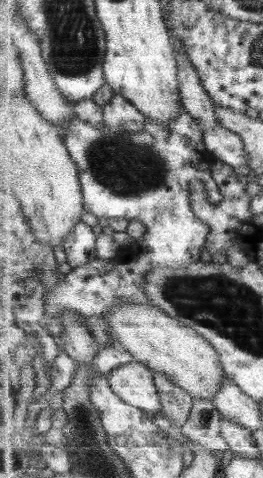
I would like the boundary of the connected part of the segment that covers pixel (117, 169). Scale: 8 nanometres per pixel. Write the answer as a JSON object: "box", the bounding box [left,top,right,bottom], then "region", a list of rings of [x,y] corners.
{"box":[46,106,223,318],"region":[[[182,106],[180,115],[170,123],[159,123],[151,117],[146,118],[146,126],[142,131],[113,131],[95,129],[79,117],[74,117],[59,127],[71,157],[78,163],[80,182],[84,195],[84,207],[90,214],[99,219],[141,221],[147,226],[147,234],[137,243],[131,259],[123,266],[112,267],[109,260],[94,259],[82,267],[75,267],[67,275],[59,287],[49,293],[46,291],[46,310],[48,317],[61,318],[66,310],[84,316],[109,315],[120,303],[153,303],[146,294],[148,273],[156,267],[187,267],[201,259],[201,247],[206,245],[211,228],[207,221],[195,217],[191,209],[191,183],[202,181],[206,197],[211,204],[223,201],[223,194],[214,180],[213,167],[216,157],[208,151],[204,142],[202,125]]]}

